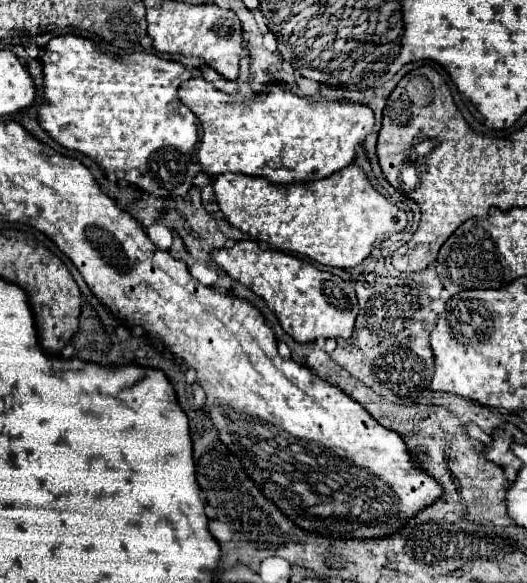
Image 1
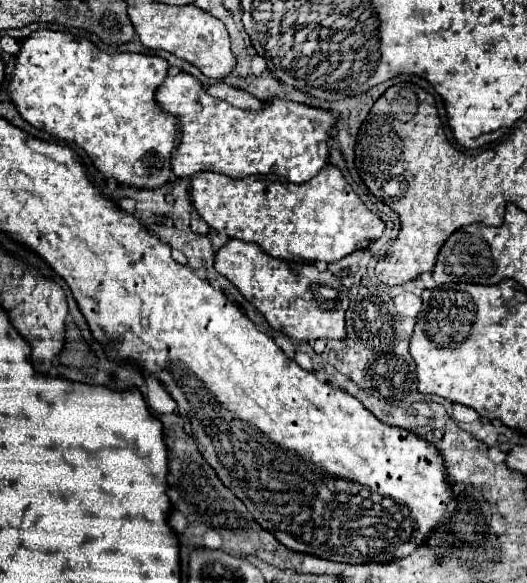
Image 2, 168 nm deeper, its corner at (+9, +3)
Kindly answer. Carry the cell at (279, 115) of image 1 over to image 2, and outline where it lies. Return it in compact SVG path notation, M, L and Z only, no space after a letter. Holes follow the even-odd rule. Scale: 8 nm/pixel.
M186 72L168 76L156 92L156 102L180 118L182 140L174 152L172 170L178 178L212 170L230 178L278 174L290 182L306 182L328 164L328 140L338 118L324 108L274 96L260 112L240 110L208 96L202 84Z

